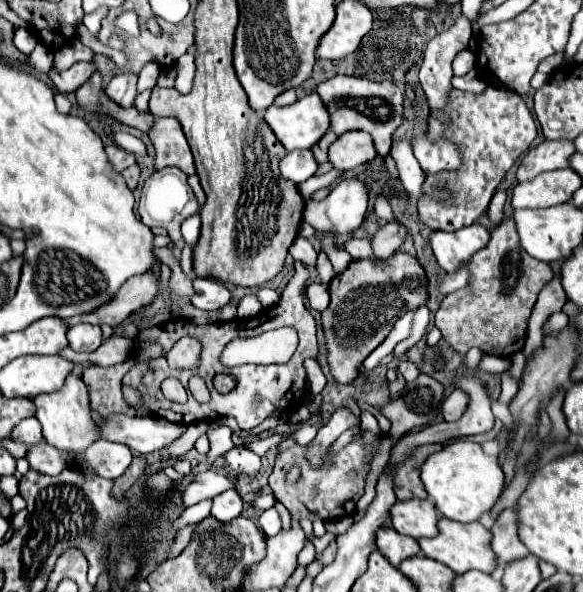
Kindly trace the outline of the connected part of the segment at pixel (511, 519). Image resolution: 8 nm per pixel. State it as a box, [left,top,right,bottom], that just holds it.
[491,507,529,571]

